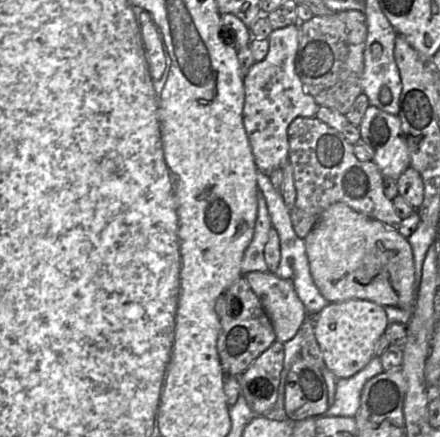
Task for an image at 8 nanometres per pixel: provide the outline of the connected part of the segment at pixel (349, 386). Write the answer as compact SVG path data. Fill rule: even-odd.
M379 356L371 361L358 373L338 379L334 403L324 413L326 416L356 416L360 407L361 393L365 383L384 371Z

